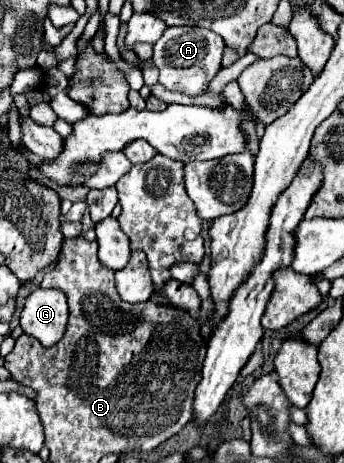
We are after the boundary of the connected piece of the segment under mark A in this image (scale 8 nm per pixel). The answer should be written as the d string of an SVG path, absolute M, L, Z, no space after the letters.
M179 26L179 28L167 28L163 36L153 44L151 62L159 68L159 82L167 90L181 92L195 98L207 94L209 82L221 70L223 52L225 52L225 42L213 30Z

